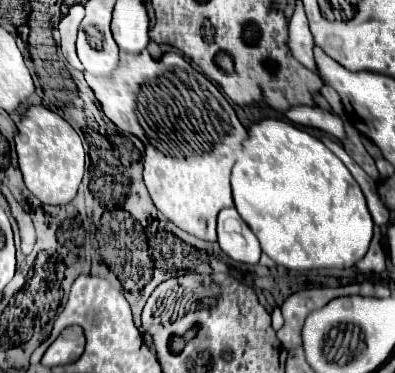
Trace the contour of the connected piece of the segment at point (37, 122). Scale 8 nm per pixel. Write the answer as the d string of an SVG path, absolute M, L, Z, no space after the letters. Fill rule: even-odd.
M30 106L16 126L16 152L26 188L42 204L68 204L76 196L86 168L86 152L80 136L62 116L46 106Z

